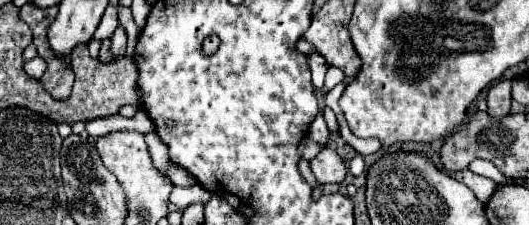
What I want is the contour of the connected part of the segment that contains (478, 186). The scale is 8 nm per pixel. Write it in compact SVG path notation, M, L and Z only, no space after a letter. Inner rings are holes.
M469 169L455 173L455 179L461 181L461 183L465 183L465 185L475 193L475 197L477 197L481 203L487 203L489 197L493 195L495 187L497 187L491 179L481 177L481 175L475 175L475 173L469 171Z

